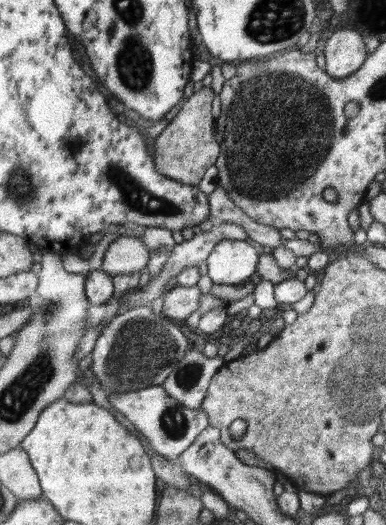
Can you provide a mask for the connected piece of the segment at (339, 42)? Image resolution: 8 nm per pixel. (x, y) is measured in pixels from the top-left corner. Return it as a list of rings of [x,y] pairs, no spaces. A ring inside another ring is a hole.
[[[335,30],[327,40],[324,71],[336,79],[354,73],[367,59],[366,38],[357,30]]]

